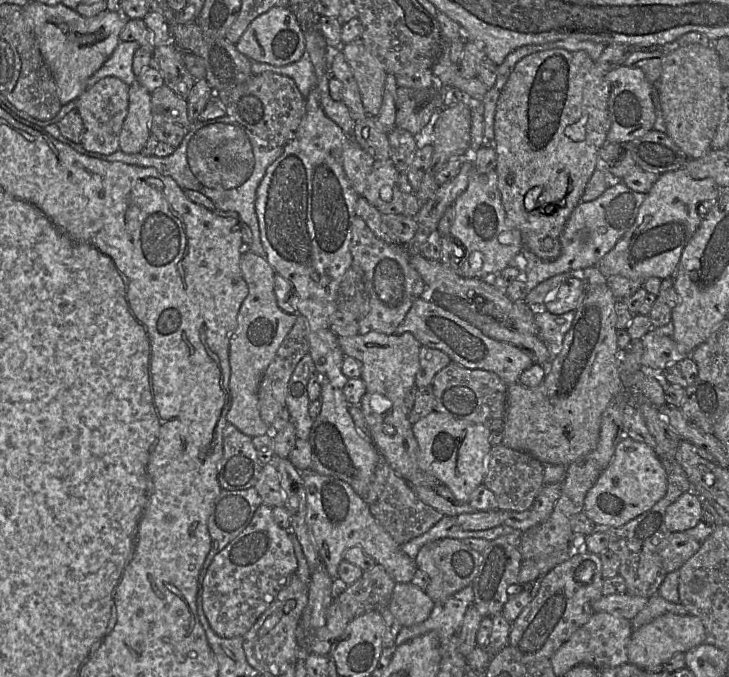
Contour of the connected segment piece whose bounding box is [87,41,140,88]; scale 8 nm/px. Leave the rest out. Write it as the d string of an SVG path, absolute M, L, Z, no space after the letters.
M120 41L101 68L89 77L87 88L107 76L118 77L129 86L137 81L137 76L133 73L132 62L134 53L139 47L140 45L135 41Z

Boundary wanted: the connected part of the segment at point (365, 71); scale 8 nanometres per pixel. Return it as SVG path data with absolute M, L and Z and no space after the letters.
M361 38L342 44L341 50L358 85L365 112L376 116L382 104L386 72Z

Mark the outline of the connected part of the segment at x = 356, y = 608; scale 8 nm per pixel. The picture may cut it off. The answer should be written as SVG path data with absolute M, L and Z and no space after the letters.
M376 564L364 571L355 583L342 585L337 602L343 614L352 620L369 611L389 608L395 585L395 580L385 568Z

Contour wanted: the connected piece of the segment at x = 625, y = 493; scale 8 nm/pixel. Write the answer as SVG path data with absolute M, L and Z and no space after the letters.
M622 436L609 465L587 492L583 512L599 528L617 528L649 510L666 490L666 473L655 451L645 443Z

